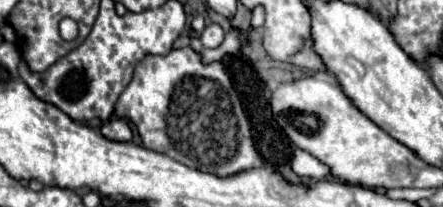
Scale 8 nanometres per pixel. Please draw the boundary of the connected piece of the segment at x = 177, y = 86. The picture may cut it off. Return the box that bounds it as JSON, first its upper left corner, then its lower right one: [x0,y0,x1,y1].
[113,47,263,177]

